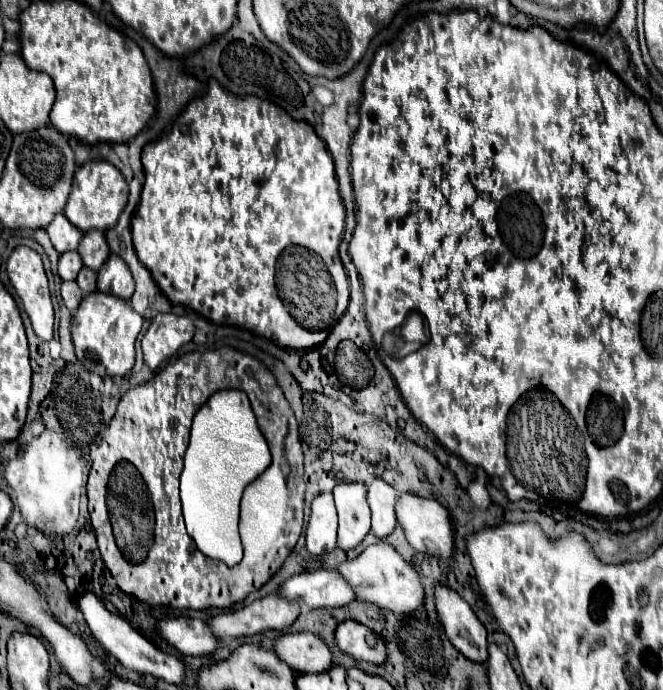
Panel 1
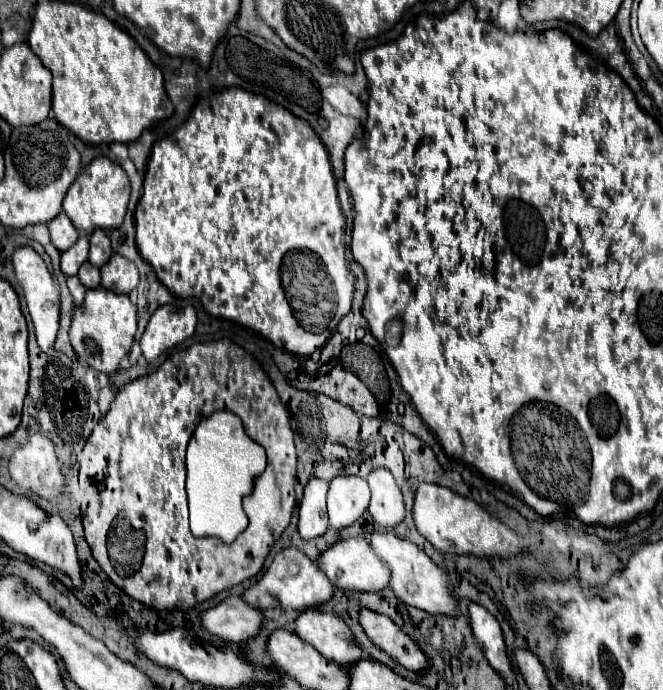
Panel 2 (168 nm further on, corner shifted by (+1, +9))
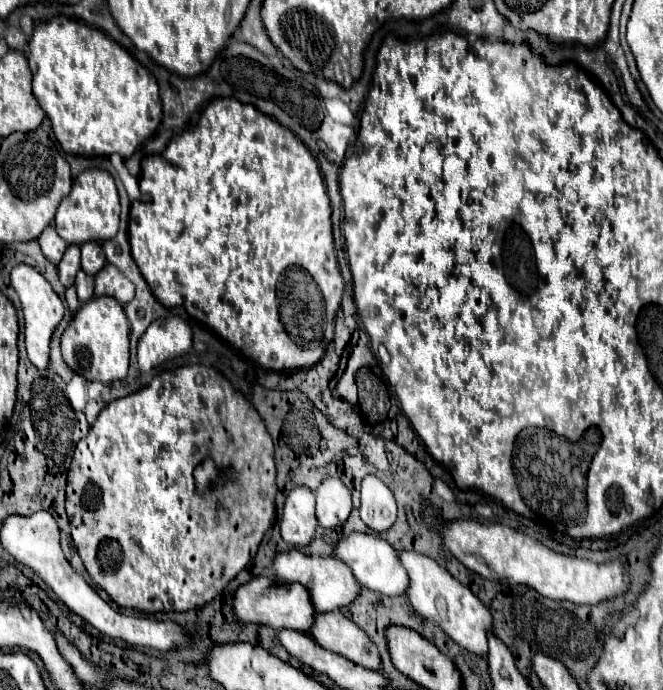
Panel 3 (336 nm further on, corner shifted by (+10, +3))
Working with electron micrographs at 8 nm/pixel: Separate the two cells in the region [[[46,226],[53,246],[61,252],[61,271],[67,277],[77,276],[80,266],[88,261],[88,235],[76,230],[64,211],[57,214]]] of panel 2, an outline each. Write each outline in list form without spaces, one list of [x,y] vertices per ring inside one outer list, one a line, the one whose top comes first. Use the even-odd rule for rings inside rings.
[[[64,211],[57,214],[46,226],[50,232],[50,239],[53,246],[61,253],[71,248],[77,242],[77,239],[79,239],[81,233],[73,227],[73,223]]]
[[[80,233],[77,242],[61,253],[60,269],[67,277],[77,276],[79,268],[88,261],[90,242],[86,233]]]

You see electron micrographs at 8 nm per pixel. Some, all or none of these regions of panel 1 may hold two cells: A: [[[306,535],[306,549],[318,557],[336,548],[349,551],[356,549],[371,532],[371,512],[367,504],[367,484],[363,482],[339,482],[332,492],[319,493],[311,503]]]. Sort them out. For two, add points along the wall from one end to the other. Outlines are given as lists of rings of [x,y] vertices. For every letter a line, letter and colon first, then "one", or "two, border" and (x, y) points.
A: two, border (331, 492), (338, 521), (337, 547)

